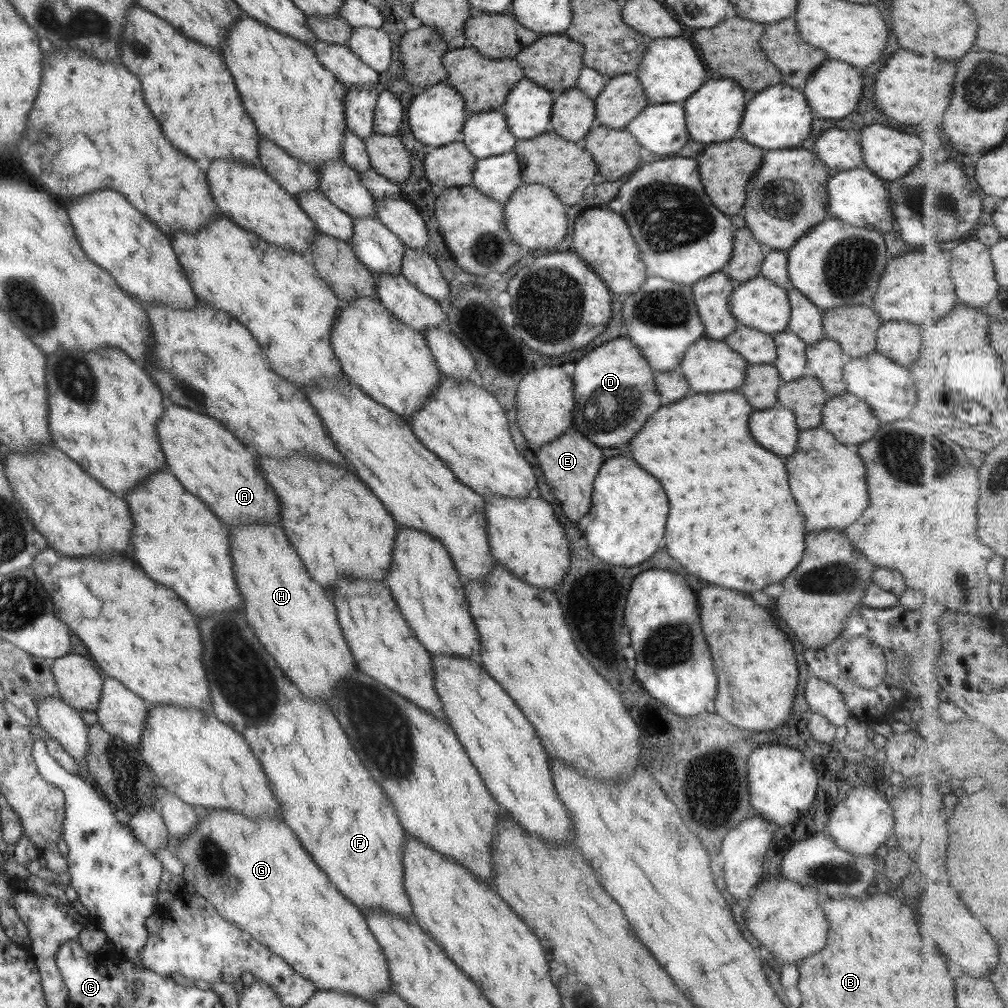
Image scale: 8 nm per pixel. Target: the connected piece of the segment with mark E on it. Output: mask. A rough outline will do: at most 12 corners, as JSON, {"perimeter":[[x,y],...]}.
{"perimeter":[[569,428],[537,447],[545,483],[577,522],[591,506],[601,448]]}

